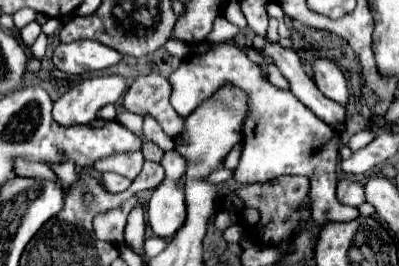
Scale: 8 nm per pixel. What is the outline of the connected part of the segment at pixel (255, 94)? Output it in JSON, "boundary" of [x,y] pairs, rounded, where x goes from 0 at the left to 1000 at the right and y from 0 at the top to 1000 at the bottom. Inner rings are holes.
{"boundary":[[[546,158],[516,203],[481,211],[451,241],[426,286],[431,361],[426,391],[451,436],[476,436],[511,376],[526,376],[561,316],[581,316],[622,361],[622,436],[607,496],[607,594],[586,639],[586,684],[637,692],[702,654],[772,662],[782,684],[782,820],[792,842],[812,827],[872,835],[897,812],[892,782],[857,774],[842,752],[842,609],[852,504],[812,466],[777,406],[767,406],[722,338],[682,323],[652,256],[617,218],[586,158]]]}

